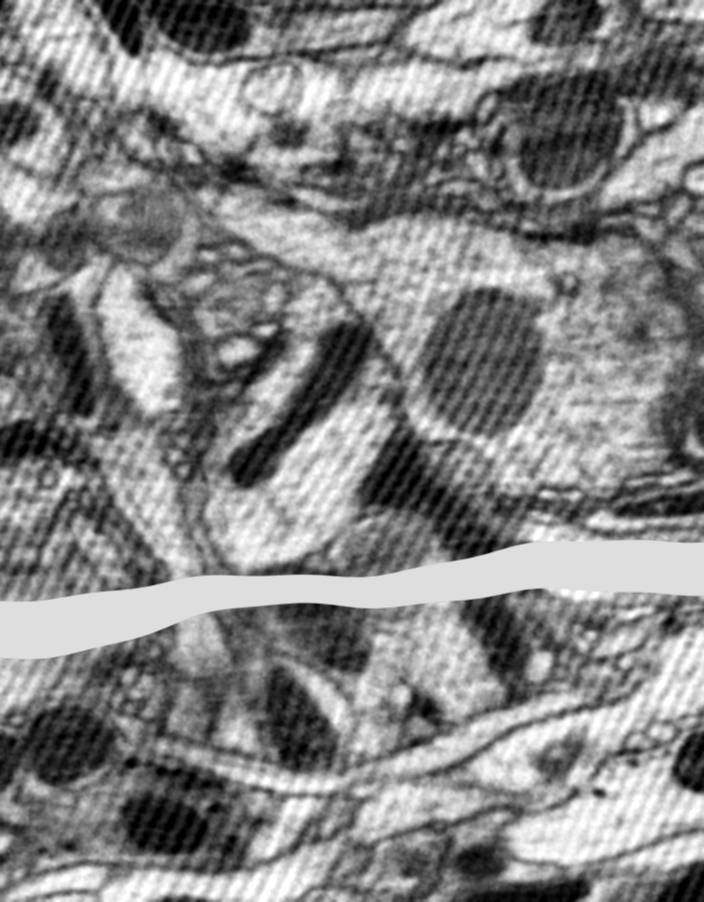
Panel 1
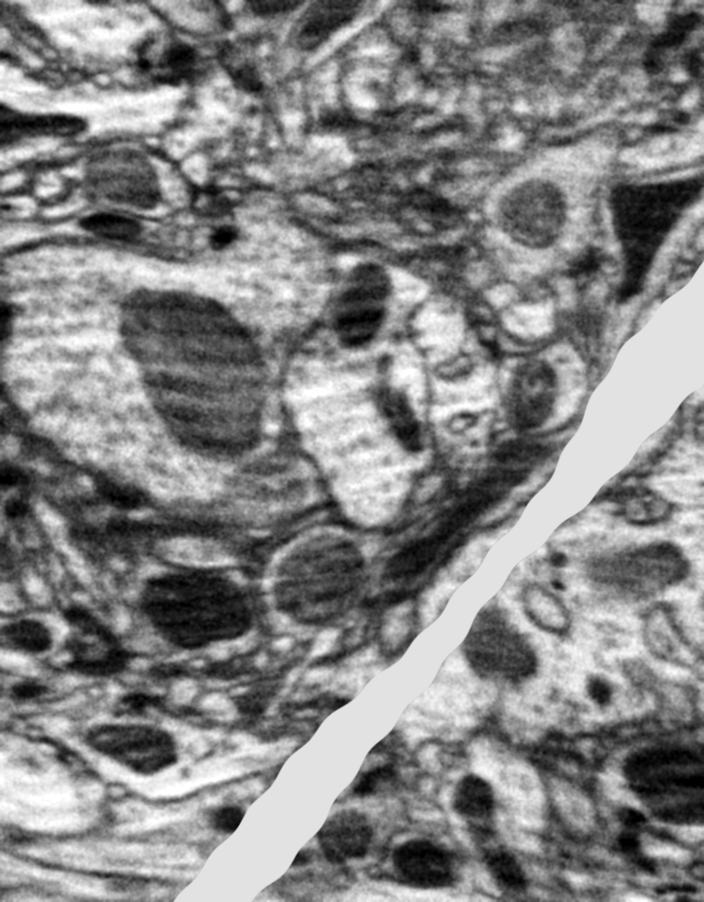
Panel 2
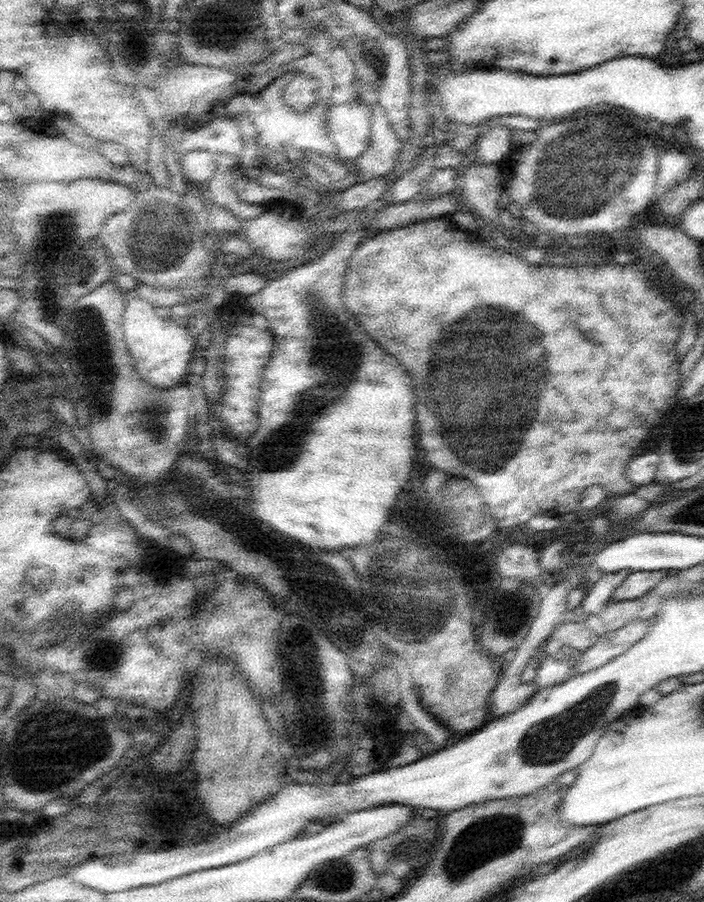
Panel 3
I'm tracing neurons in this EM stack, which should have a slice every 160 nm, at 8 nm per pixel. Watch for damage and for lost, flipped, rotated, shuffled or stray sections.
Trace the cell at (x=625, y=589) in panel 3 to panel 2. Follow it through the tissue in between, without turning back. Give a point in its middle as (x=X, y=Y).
(x=2, y=597)

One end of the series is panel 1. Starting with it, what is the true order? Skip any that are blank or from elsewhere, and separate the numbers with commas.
1, 3, 2

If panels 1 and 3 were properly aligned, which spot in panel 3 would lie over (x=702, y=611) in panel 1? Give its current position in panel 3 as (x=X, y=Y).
(x=686, y=574)

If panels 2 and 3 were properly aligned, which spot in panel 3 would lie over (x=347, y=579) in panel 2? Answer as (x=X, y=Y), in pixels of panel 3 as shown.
(x=380, y=591)

